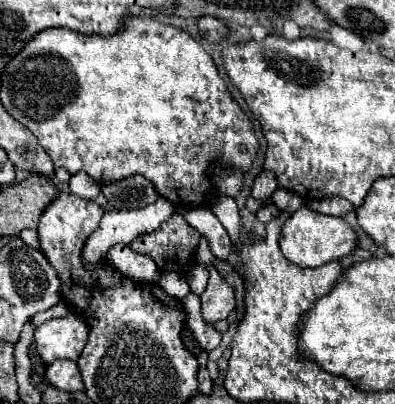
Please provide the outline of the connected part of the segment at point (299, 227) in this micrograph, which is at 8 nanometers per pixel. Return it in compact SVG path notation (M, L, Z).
M300 207L296 213L290 215L290 219L282 225L280 233L280 249L284 257L300 267L320 267L328 261L342 259L350 255L358 245L358 235L354 227L344 221L342 217L332 215L320 215L308 207Z

